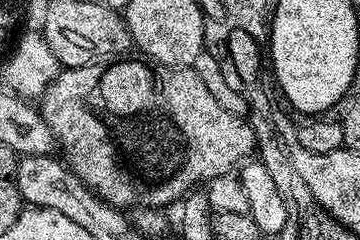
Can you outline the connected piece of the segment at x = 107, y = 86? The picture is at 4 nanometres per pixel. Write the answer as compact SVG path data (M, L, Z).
M123 57L118 61L108 62L104 66L108 67L96 79L96 68L91 65L85 67L69 67L60 70L59 74L55 76L55 80L49 84L41 97L41 104L43 103L43 107L41 106L41 114L44 121L49 125L52 135L55 136L58 150L63 150L64 156L62 155L62 158L65 160L67 166L74 171L77 178L98 199L103 199L109 206L120 209L128 209L127 207L131 207L130 209L138 209L141 207L163 209L166 208L166 203L178 204L183 196L196 185L203 185L213 178L232 174L240 164L250 160L256 154L255 131L251 128L250 122L242 115L229 113L229 109L225 109L225 105L221 105L221 101L217 101L217 97L213 97L213 93L209 93L209 89L205 89L205 84L201 82L201 77L197 77L194 69L189 67L152 65L142 58L139 58L140 60L131 58Z

